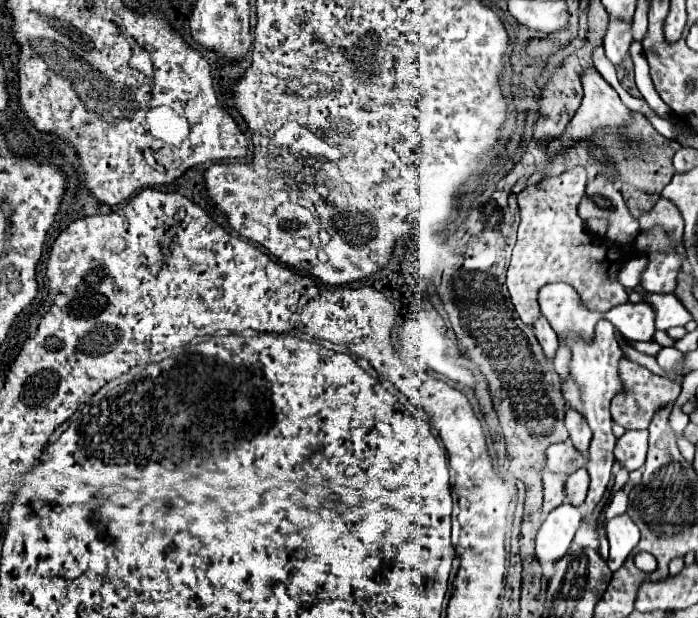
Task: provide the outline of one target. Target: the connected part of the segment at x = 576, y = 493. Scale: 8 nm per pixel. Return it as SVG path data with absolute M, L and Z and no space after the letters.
M580 468L574 474L570 474L566 478L566 494L568 494L568 500L572 504L576 504L576 506L584 504L586 492L588 492L588 484L590 484L590 476L588 476L588 470L586 468Z

